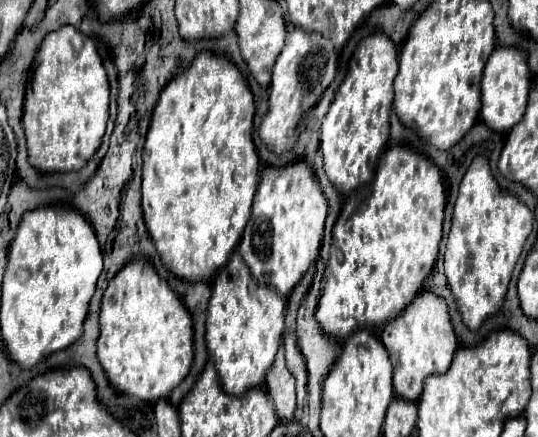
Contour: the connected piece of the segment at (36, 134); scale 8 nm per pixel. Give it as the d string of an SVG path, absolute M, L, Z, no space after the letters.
M71 25L49 33L37 53L23 107L29 163L41 173L79 171L101 147L109 117L109 79L95 43Z

